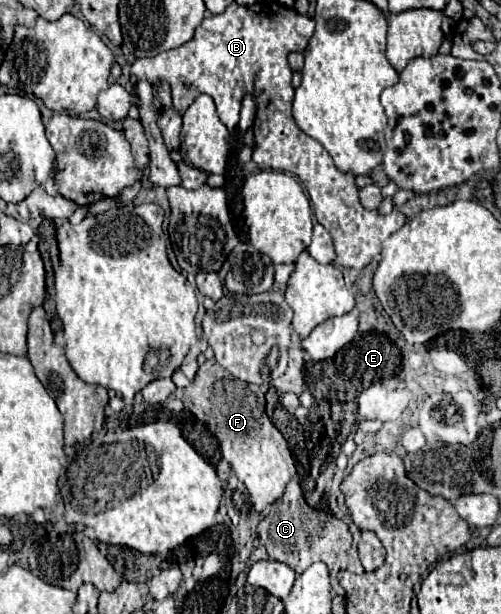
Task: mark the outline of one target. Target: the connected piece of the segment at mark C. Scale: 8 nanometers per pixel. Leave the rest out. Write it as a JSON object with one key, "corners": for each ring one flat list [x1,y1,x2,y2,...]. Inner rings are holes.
{"corners":[[293,479,287,485,283,497,277,499,269,507,269,513,261,519,261,523,257,527,257,533,259,533,259,539,263,539,269,557,275,559,275,561,287,563,297,575,301,575,315,561,325,563,329,567,331,583,333,583,333,589,337,591,337,595,345,593,337,583,337,573,339,571,365,572,357,550,352,548,353,539,351,533,349,533,347,523,343,523,341,519,337,519,329,513,315,511,313,507,309,507,303,499,303,493,301,493,301,487,299,487,297,479]]}

